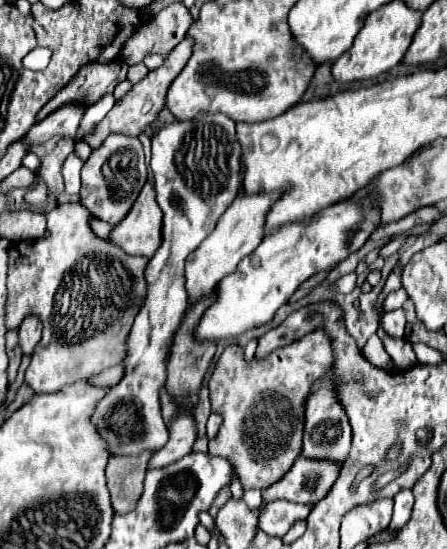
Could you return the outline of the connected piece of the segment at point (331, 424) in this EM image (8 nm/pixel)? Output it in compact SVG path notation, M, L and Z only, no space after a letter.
M323 385L317 393L311 393L305 403L305 429L303 429L303 451L305 459L319 459L331 461L335 465L343 465L347 461L351 449L351 427L347 415L343 413L341 405L335 401L335 393Z

